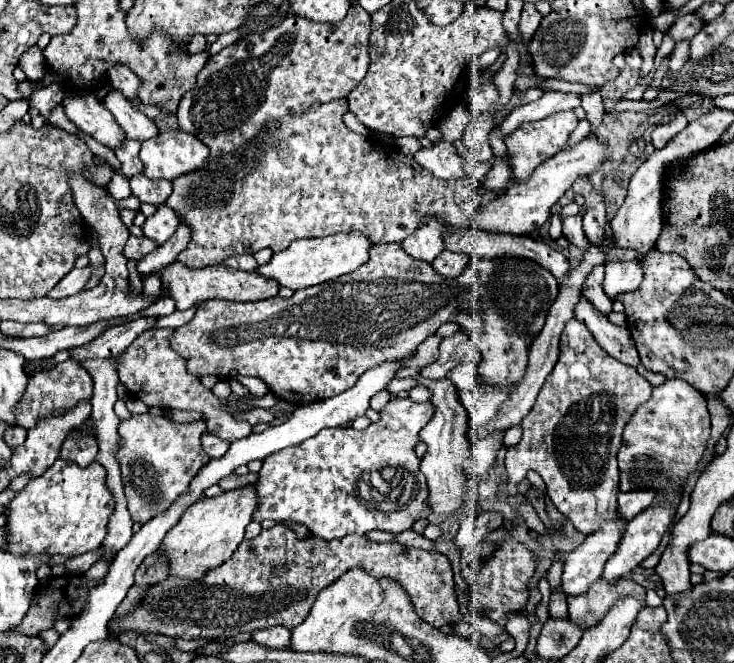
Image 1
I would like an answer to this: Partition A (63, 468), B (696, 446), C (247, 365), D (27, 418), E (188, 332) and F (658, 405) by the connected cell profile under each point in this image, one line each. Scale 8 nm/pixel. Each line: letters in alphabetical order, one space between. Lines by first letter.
A
B F
C E
D

